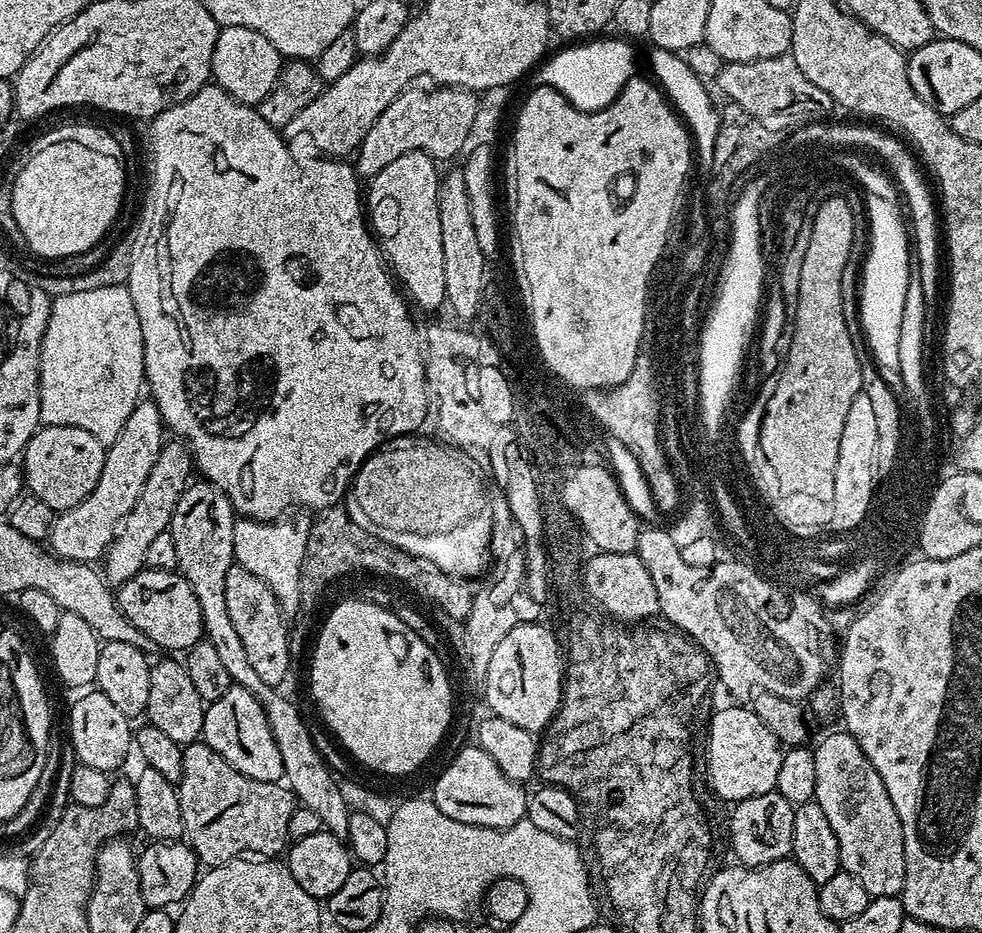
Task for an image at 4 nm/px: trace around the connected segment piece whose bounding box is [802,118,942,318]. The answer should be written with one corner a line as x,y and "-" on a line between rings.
826,118
821,124
805,123
802,129
808,133
811,140
845,143
848,150
865,148
866,151
873,152
874,155
881,156
884,159
882,161
883,167
890,173
899,195
906,205
907,215
910,217
910,236
914,241
914,268
915,271
921,274
922,292
925,295
926,302
925,314
928,318
934,318
936,315
939,317
942,312
941,305
939,308
938,305
933,303
936,300
936,291
940,288
940,276
942,280
942,224
938,219
938,204
934,199
933,189
930,187
917,157
913,155
909,145
899,135
893,134
872,122
856,123
860,124
845,122
843,126
836,128
836,118

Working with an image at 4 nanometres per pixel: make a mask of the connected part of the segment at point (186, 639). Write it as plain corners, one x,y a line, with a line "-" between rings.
149,568
134,573
126,583
115,589
116,604
134,627
160,648
193,648
205,635
202,610
190,582
179,571

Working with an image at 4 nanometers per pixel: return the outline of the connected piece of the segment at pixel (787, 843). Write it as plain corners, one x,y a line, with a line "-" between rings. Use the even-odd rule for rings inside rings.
780,792
758,794
754,798
735,801
732,817
728,820
728,836
732,839
732,852
737,856
739,863
744,866
759,866
769,864
775,860
783,860
792,851
794,838
794,814
796,809

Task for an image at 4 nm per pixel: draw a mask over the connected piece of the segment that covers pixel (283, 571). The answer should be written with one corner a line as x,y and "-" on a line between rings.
237,519
234,526
234,560
239,567
258,574
262,582
274,590
278,606
285,617
295,617
300,611
299,590
300,572
306,557
306,540
292,524
263,524
260,520

